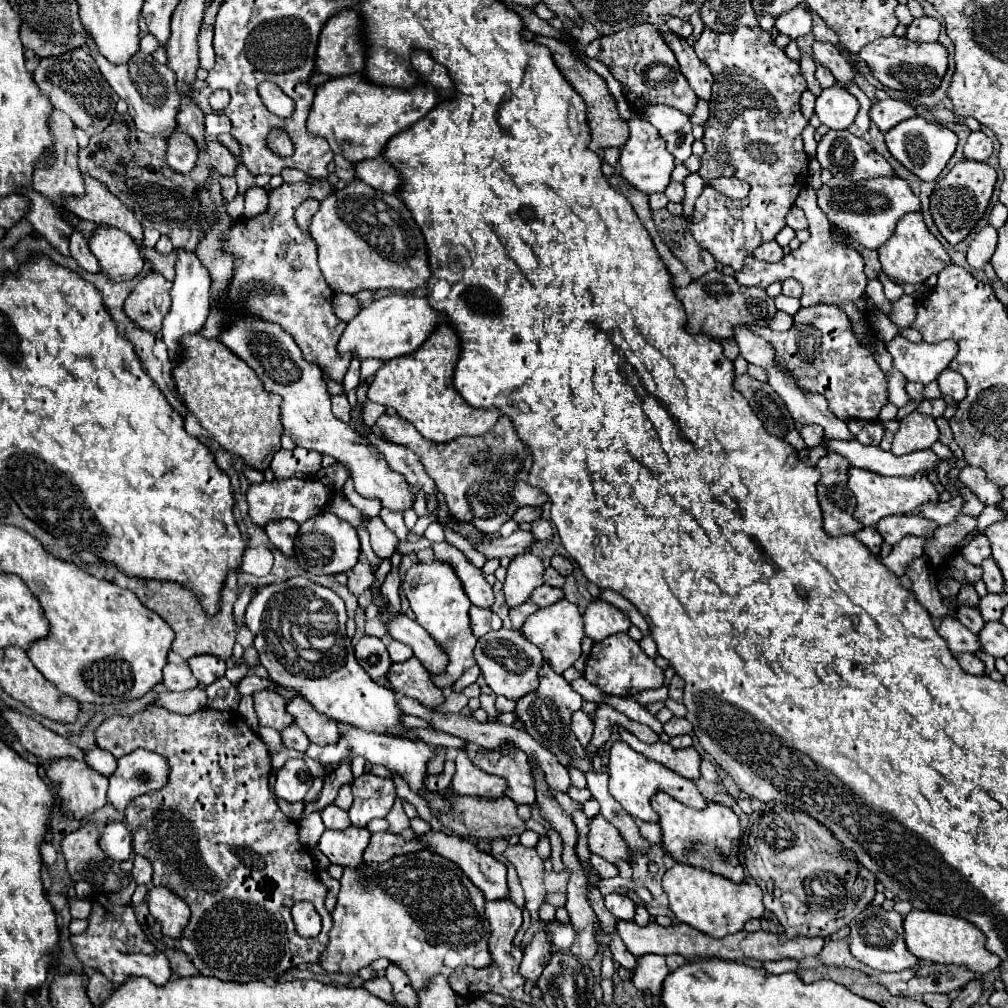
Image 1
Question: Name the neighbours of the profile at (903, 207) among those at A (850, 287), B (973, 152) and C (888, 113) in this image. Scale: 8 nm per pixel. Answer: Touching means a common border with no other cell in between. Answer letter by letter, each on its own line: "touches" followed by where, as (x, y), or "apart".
A: touches (821, 208)
B: apart
C: apart

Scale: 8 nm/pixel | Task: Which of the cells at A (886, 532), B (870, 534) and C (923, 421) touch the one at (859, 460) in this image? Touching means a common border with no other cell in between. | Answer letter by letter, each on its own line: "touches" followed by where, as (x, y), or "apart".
A: apart
B: apart
C: touches (908, 452)

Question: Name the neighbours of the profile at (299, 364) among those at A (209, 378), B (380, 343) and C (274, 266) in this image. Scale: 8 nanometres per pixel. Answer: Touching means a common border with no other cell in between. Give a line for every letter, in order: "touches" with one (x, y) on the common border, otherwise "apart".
A: touches (260, 380)
B: apart
C: touches (282, 330)

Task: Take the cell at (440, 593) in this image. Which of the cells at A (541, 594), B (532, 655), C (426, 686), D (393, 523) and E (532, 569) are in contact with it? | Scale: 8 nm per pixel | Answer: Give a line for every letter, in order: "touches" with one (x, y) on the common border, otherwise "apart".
A: apart
B: touches (474, 653)
C: touches (437, 686)
D: apart
E: apart

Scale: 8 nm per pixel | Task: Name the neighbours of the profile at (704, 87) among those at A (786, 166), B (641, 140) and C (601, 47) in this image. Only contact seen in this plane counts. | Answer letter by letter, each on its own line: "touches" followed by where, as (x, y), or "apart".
A: touches (708, 68)
B: apart
C: touches (678, 65)

